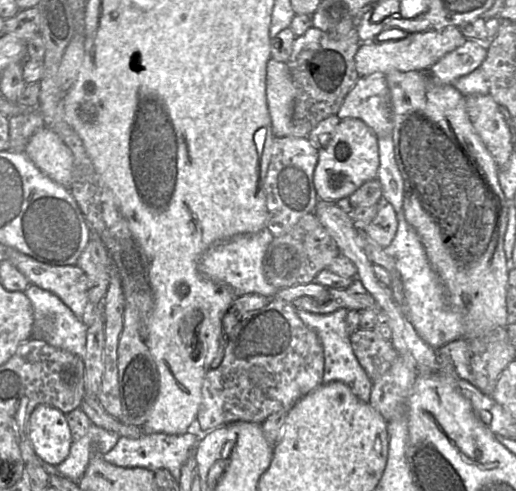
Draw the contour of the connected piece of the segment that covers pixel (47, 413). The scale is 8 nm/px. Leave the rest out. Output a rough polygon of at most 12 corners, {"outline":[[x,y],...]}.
{"outline":[[47,404],[31,413],[36,455],[58,466],[69,455],[66,414]]}

